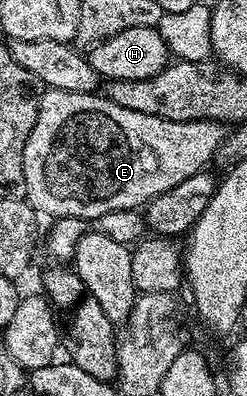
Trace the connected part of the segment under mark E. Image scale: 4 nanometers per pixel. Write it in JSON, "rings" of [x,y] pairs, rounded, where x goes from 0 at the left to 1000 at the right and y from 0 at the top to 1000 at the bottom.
{"rings":[[[190,222],[162,240],[158,275],[150,278],[150,308],[134,308],[134,328],[117,338],[117,359],[101,359],[101,487],[105,508],[130,518],[142,533],[198,551],[243,545],[291,545],[296,551],[393,561],[409,540],[441,540],[441,530],[522,530],[526,525],[575,528],[619,500],[668,490],[668,480],[700,480],[749,449],[781,449],[781,439],[826,432],[866,407],[870,386],[927,336],[923,316],[883,313],[870,303],[769,303],[765,308],[700,308],[619,288],[555,288],[555,278],[506,278],[506,268],[474,268],[474,258],[437,253],[429,240],[385,232],[296,235],[279,227]]]}

